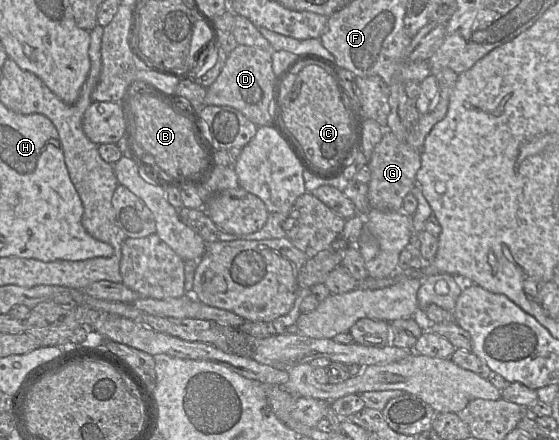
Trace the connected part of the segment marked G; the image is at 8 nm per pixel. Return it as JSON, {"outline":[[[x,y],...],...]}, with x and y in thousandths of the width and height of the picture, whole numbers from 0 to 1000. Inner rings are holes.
{"outline":[[[803,155],[773,161],[771,168],[778,170],[787,207],[787,225],[778,248],[762,259],[751,259],[748,280],[730,298],[726,318],[716,318],[694,289],[687,291],[689,302],[682,320],[671,332],[657,368],[664,393],[664,407],[658,416],[658,445],[662,473],[665,475],[685,482],[721,480],[723,448],[746,420],[744,395],[753,380],[753,345],[760,314],[775,286],[796,266],[807,209],[821,175],[821,168]]]}

